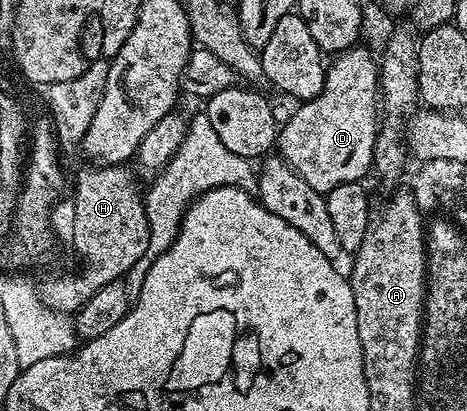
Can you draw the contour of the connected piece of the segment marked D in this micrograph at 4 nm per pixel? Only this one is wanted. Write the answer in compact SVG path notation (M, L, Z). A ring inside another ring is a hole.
M363 47L346 49L329 62L323 90L310 101L301 102L298 110L279 128L277 152L302 176L304 183L323 195L340 183L362 181L374 164L374 144L380 124L380 65Z

